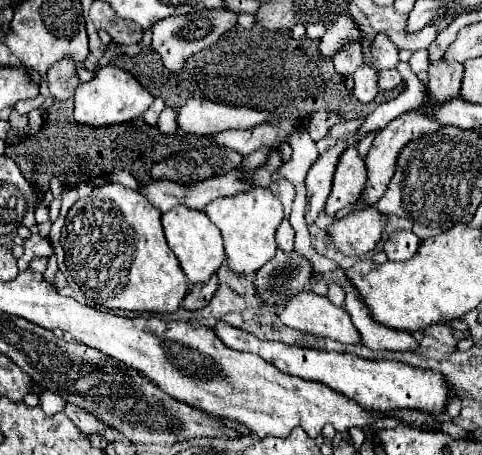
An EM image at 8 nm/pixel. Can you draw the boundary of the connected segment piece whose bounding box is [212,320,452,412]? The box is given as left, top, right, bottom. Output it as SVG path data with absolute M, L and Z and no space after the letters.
M222 320L212 330L228 348L238 350L238 352L258 354L270 364L274 364L280 372L288 372L290 376L298 376L302 380L312 380L312 382L322 382L330 386L332 390L344 394L346 398L356 400L366 410L392 412L398 408L416 408L424 412L442 412L448 402L448 394L452 392L440 374L430 372L430 370L418 370L418 368L406 366L396 360L388 360L388 362L386 360L364 360L364 358L356 358L350 354L286 346L282 342L266 342Z

